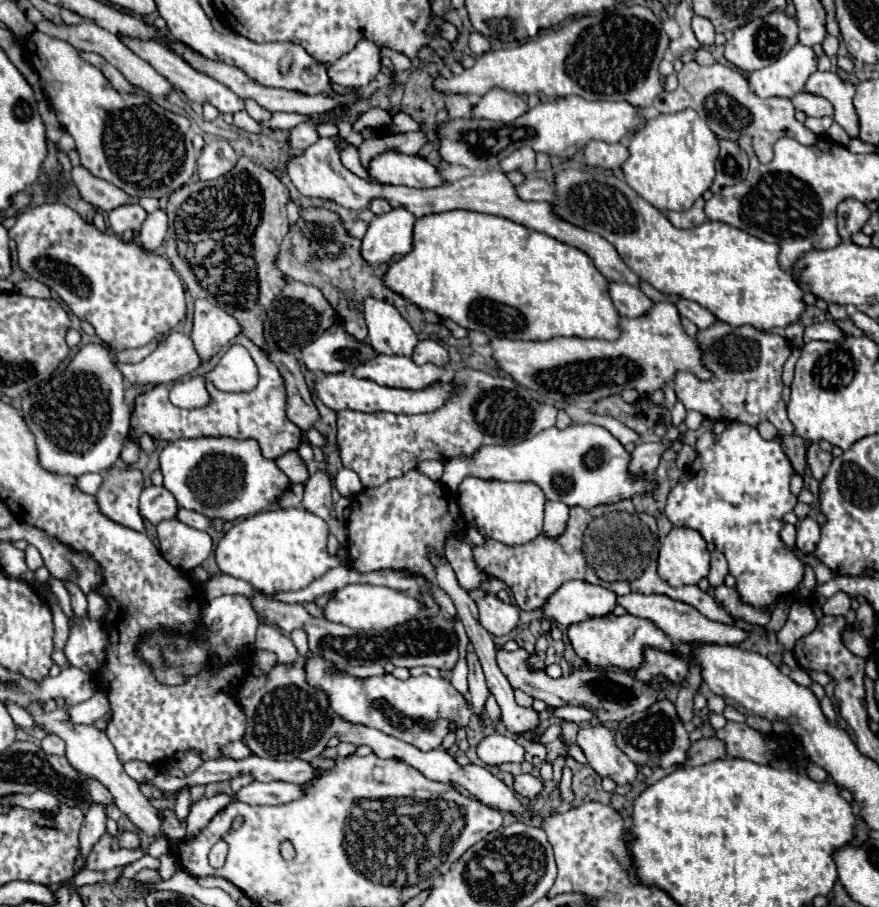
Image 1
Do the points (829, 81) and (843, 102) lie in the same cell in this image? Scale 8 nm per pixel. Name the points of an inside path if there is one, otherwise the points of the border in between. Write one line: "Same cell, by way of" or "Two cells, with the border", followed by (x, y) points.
Same cell, by way of (838, 91)

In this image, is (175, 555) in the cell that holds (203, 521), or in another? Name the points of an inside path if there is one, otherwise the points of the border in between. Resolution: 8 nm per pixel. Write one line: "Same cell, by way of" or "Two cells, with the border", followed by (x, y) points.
Two cells, with the border (175, 519), (179, 520), (180, 523), (187, 524), (187, 526), (190, 526), (191, 528), (207, 531)

